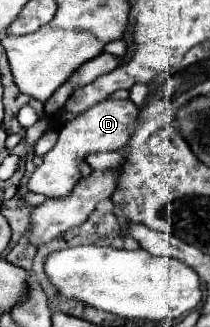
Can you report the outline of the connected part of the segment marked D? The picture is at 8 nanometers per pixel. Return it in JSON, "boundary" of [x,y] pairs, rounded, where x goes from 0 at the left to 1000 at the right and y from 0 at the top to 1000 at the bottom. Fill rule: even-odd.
{"boundary":[[[476,309],[448,327],[429,327],[400,346],[371,346],[362,358],[343,358],[333,370],[295,376],[276,394],[276,431],[267,443],[210,474],[210,498],[190,511],[171,511],[171,523],[152,529],[143,554],[133,554],[133,578],[152,590],[200,590],[219,602],[305,602],[324,596],[381,535],[381,498],[410,492],[419,474],[467,468],[467,462],[562,462],[581,456],[619,413],[629,394],[648,382],[657,364],[657,327],[629,309]]]}

